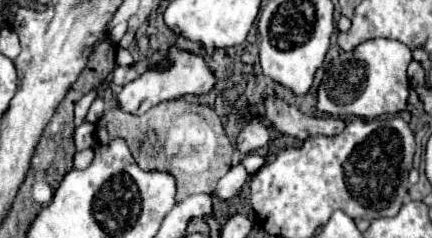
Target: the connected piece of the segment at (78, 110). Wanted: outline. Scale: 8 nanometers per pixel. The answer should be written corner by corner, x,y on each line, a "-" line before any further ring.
91,90
89,94
85,94
85,96
77,102
77,106
75,106
75,124
77,124
77,126
83,122
87,110
89,110
89,106
91,106
91,102
95,100
95,96
97,96
97,90

